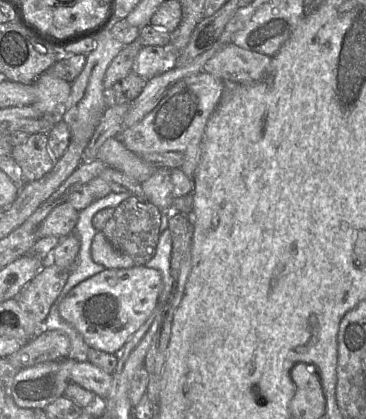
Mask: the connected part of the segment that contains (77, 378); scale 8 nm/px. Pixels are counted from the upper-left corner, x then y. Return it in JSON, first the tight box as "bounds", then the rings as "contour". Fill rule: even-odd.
{"bounds":[69,361,113,398],"contour":[[[74,361],[69,374],[69,383],[75,383],[106,398],[112,386],[113,375],[88,361]]]}

